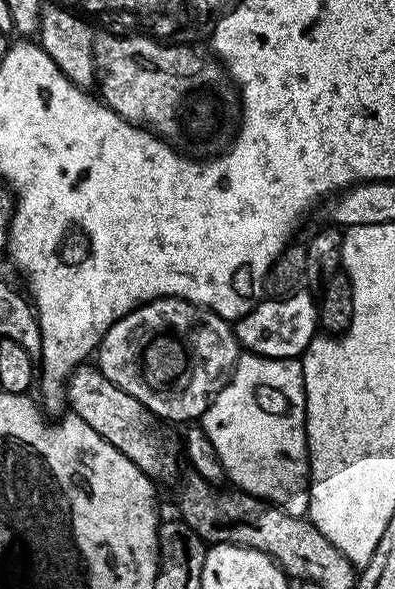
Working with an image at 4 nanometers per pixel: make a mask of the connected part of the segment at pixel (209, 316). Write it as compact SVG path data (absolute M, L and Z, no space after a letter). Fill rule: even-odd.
M153 299L150 303L142 303L107 329L95 352L95 366L105 374L107 381L143 404L150 415L158 420L170 419L173 423L185 425L200 420L205 414L209 402L229 382L238 358L237 332L230 320L182 299Z

